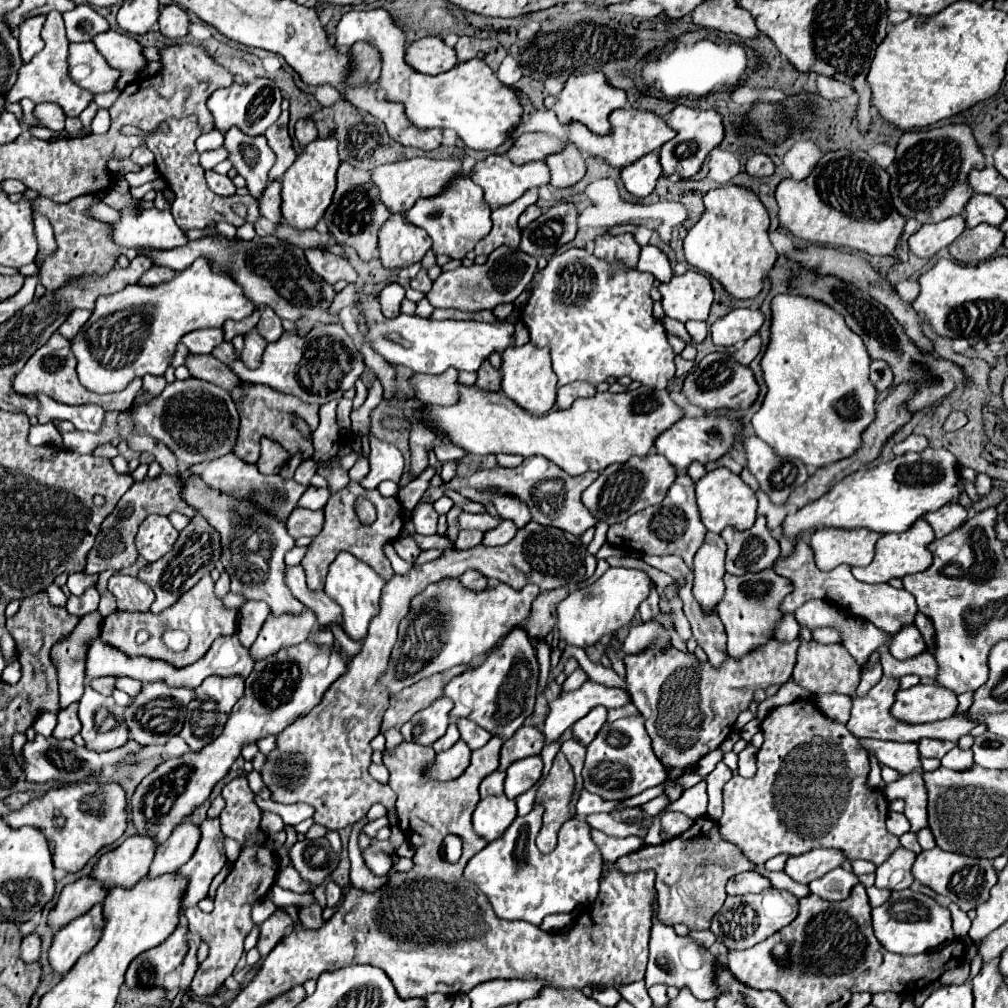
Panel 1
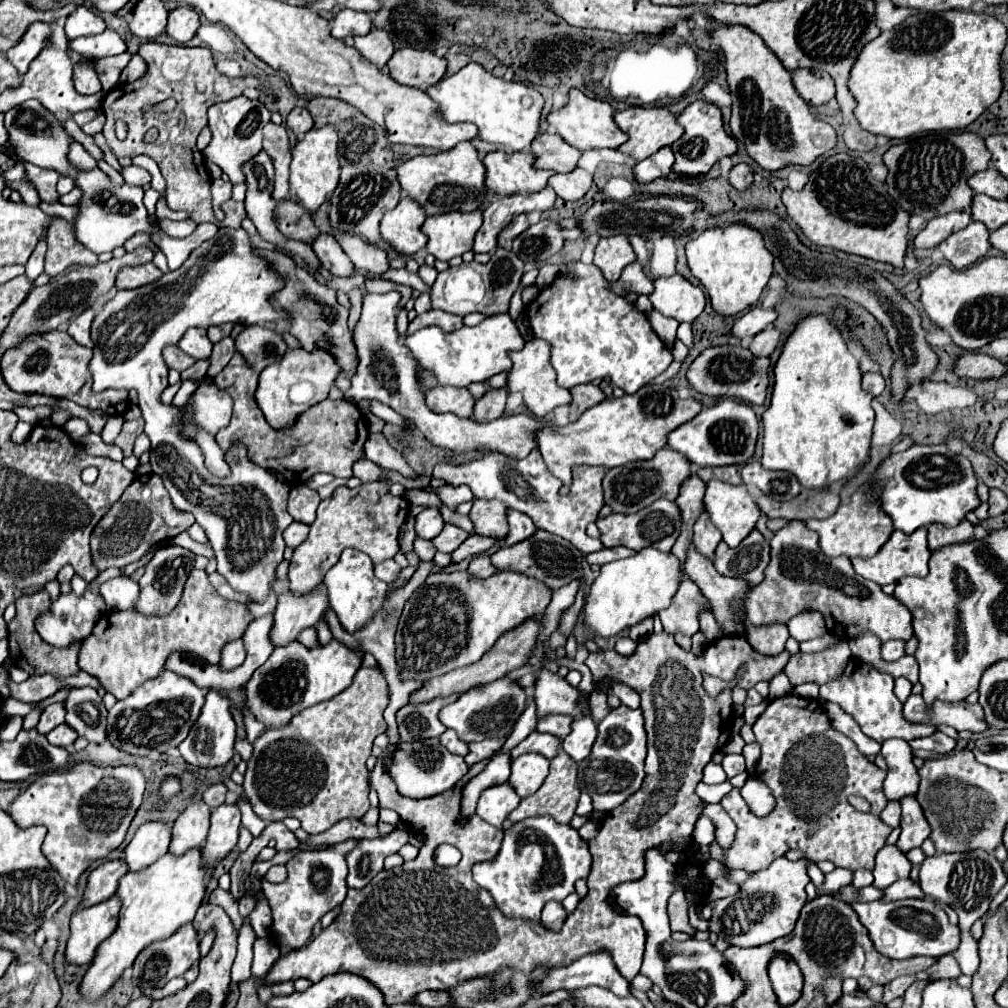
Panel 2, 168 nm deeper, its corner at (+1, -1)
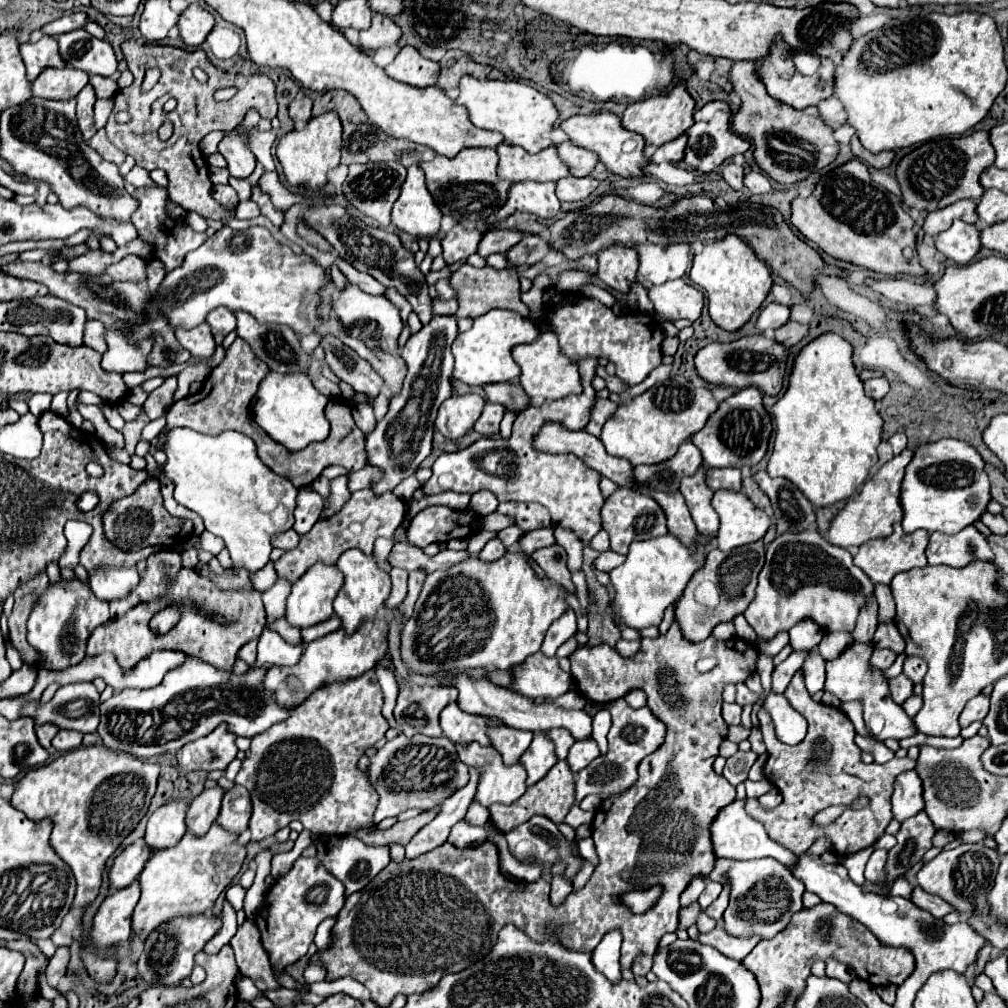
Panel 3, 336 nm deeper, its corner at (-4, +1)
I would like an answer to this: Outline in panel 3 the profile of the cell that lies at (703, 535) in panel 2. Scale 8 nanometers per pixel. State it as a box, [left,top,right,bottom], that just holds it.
[680,465,720,537]

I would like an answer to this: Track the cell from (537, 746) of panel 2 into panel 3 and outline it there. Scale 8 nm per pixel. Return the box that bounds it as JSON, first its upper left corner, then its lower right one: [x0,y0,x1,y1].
[546,729,576,759]

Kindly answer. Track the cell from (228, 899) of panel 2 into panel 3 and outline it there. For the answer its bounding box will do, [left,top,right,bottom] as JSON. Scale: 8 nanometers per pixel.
[230,921,280,991]

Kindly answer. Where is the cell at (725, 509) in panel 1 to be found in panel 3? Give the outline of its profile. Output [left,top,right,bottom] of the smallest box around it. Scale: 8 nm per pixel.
[712,491,770,551]

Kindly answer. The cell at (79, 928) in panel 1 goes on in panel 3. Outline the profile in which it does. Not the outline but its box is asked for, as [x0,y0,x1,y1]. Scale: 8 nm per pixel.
[92,885,140,947]

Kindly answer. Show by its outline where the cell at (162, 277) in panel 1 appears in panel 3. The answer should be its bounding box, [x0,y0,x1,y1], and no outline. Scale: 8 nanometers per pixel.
[106,255,146,281]

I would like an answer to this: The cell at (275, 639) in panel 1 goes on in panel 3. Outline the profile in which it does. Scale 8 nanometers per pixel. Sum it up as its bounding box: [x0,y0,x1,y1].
[286,563,342,627]

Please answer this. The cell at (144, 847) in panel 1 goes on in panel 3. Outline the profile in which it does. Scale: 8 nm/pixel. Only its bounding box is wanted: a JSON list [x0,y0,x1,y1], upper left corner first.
[146,801,186,851]

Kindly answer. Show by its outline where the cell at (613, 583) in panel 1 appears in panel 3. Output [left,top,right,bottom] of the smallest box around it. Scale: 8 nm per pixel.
[610,533,712,629]

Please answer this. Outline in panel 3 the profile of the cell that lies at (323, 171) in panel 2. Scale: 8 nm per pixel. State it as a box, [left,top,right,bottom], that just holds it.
[276,111,342,189]

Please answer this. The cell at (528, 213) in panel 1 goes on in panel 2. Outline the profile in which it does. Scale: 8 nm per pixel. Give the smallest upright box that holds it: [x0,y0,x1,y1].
[499,213,529,247]

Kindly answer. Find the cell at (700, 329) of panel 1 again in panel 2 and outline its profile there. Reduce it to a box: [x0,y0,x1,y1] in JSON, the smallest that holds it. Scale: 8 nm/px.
[677,323,693,349]

